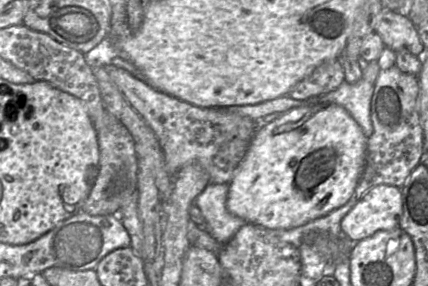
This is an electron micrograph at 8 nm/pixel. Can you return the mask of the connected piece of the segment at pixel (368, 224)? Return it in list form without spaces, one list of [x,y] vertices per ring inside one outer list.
[[[379,185],[366,192],[341,221],[341,232],[354,242],[378,231],[399,228],[403,213],[401,189]]]

